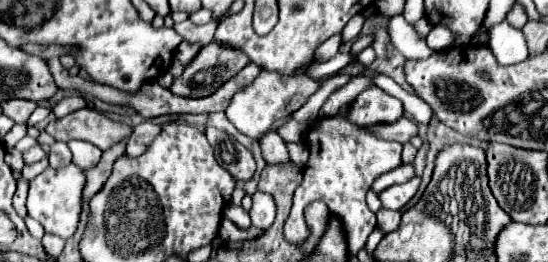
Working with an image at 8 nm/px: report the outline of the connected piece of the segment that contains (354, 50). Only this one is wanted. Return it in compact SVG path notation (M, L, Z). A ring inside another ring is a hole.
M369 34L369 35L364 35L362 37L359 37L352 45L350 53L352 54L352 62L357 60L357 55L367 46L369 46L373 39L374 39L375 34Z

